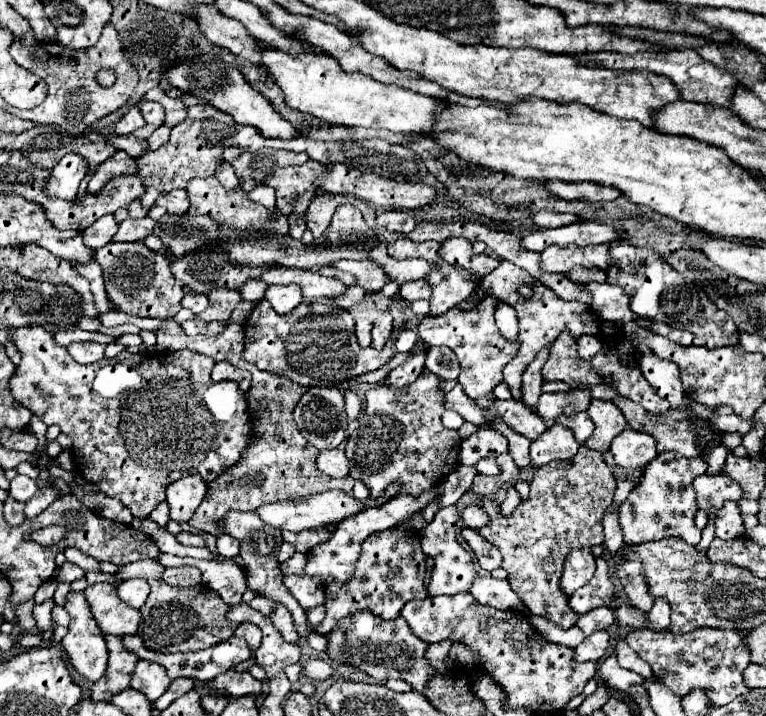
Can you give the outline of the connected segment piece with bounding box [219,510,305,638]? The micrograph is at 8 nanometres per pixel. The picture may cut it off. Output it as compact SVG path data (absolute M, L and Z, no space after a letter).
M229 510L229 512L223 516L219 528L221 528L225 534L229 534L229 536L233 536L233 538L237 538L237 540L241 542L239 558L241 558L241 562L243 562L243 566L245 566L245 574L247 574L247 584L249 584L249 588L251 588L251 590L257 590L259 594L263 594L263 596L267 596L267 598L273 598L273 600L281 602L281 604L291 612L299 636L305 638L305 610L297 604L297 600L289 594L289 590L287 590L287 588L283 586L283 582L281 582L283 574L281 574L281 570L279 570L279 562L277 562L277 550L279 550L279 546L283 544L283 540L281 540L281 530L277 530L277 528L267 526L265 522L261 522L261 518L257 518L255 512L235 512L235 510Z

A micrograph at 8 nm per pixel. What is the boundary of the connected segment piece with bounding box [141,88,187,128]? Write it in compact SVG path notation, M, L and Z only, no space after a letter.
M161 88L149 90L141 100L155 100L155 102L159 102L165 108L165 126L169 126L169 128L173 128L173 126L177 126L179 122L185 120L187 106L181 100L171 98L169 94L165 94Z

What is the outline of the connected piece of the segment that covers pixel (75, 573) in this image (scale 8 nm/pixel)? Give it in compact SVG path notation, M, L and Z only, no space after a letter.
M65 562L65 564L57 570L57 580L59 580L59 582L73 582L73 580L83 578L83 576L85 576L85 572L83 572L79 566L71 564L71 562Z

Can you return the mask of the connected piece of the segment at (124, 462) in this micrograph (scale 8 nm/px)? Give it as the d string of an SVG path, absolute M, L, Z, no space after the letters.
M41 326L17 328L13 330L13 340L23 356L9 382L13 398L37 414L47 426L57 424L61 432L71 436L71 454L81 476L99 484L107 496L123 502L137 518L147 518L165 500L165 488L171 482L189 474L201 474L205 482L211 482L227 466L237 462L249 444L251 428L245 394L239 392L235 382L211 382L215 362L209 356L193 350L159 354L131 354L123 350L115 358L81 366Z

